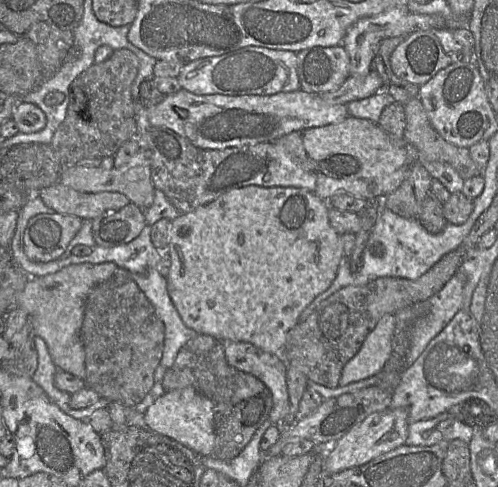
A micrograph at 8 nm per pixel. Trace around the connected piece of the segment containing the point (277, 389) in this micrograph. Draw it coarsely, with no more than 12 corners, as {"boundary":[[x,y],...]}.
{"boundary":[[221,342],[229,365],[255,376],[273,400],[289,413],[286,364],[251,343]]}

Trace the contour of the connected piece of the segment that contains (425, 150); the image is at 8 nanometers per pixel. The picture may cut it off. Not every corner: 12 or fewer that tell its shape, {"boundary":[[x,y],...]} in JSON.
{"boundary":[[420,97],[404,107],[404,138],[464,180],[482,172],[469,148],[435,130]]}

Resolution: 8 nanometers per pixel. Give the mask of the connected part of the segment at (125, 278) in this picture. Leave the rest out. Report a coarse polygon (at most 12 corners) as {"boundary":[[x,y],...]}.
{"boundary":[[131,273],[93,287],[85,385],[136,407],[165,327]]}

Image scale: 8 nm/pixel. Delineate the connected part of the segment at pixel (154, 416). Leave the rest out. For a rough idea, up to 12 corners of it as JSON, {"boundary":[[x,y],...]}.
{"boundary":[[165,391],[144,412],[150,431],[213,454],[213,403]]}

